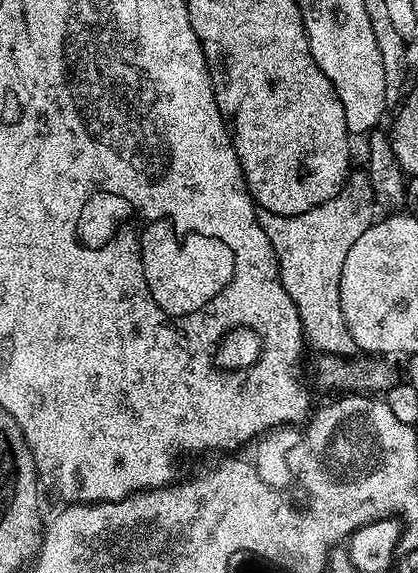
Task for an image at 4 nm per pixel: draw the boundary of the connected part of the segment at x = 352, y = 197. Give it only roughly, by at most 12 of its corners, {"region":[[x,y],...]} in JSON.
{"region":[[365,171],[295,216],[259,211],[315,353],[360,350],[340,310],[344,258],[376,219]]}

